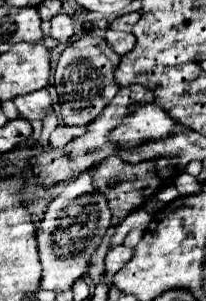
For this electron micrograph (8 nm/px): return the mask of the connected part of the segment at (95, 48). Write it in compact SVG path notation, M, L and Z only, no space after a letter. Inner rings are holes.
M95 35L81 37L61 53L53 79L55 79L55 89L59 93L61 117L65 125L87 125L109 105L109 101L119 91L113 77L119 59L121 57L113 49L109 49L105 39Z

